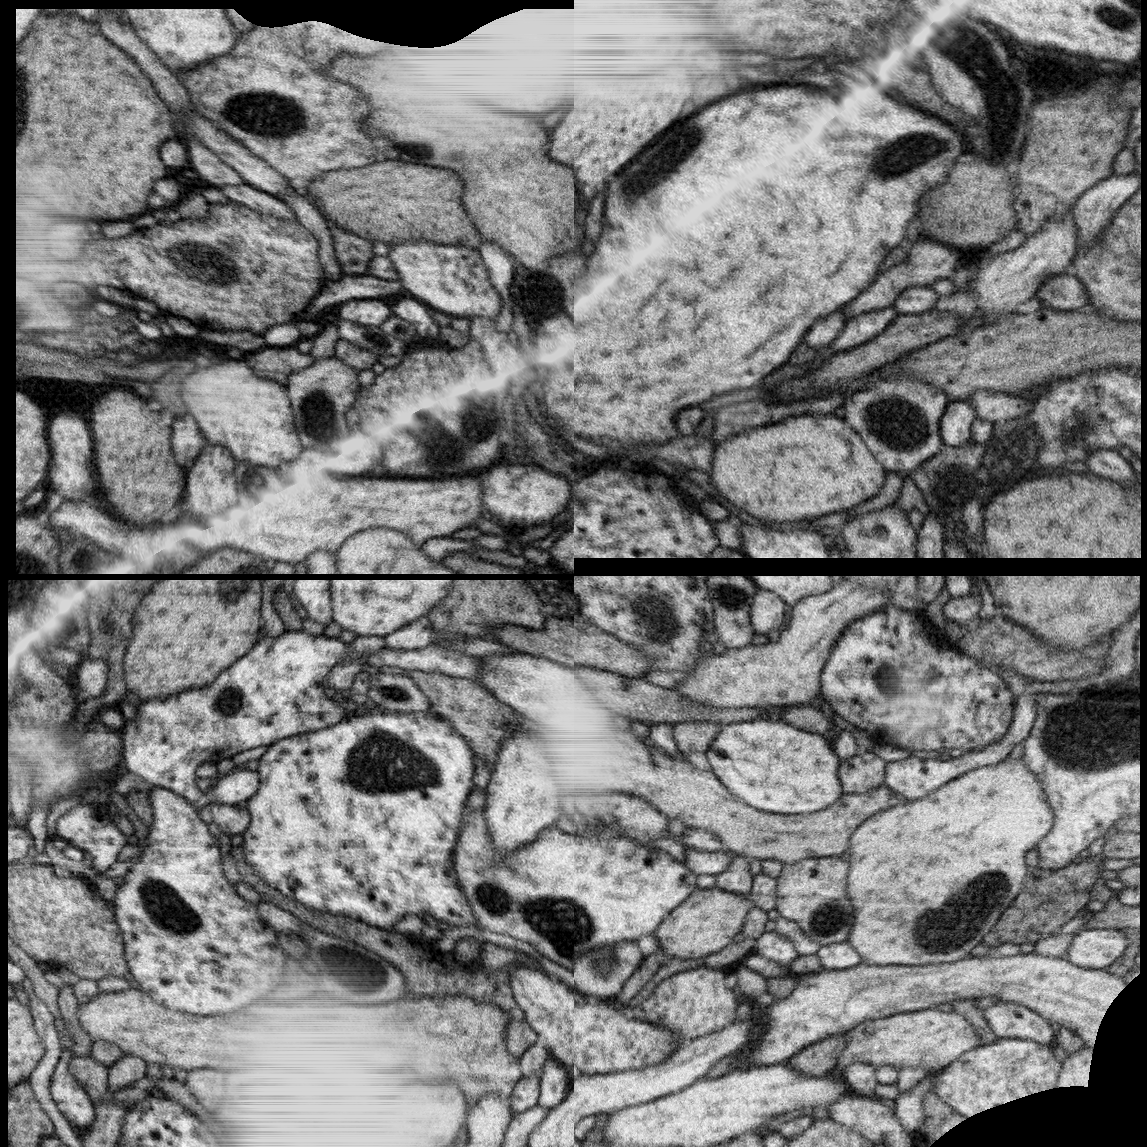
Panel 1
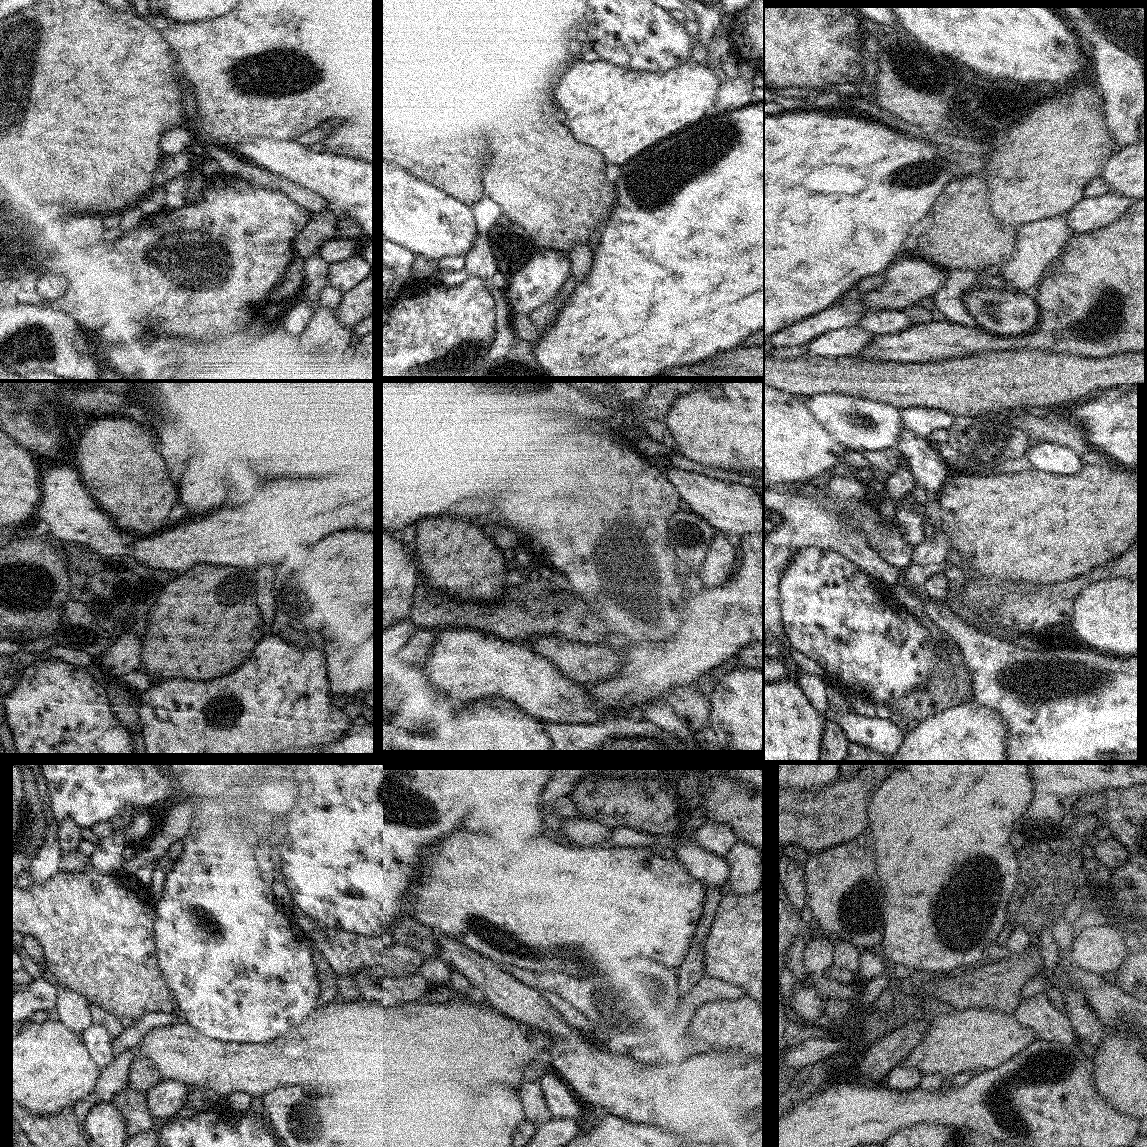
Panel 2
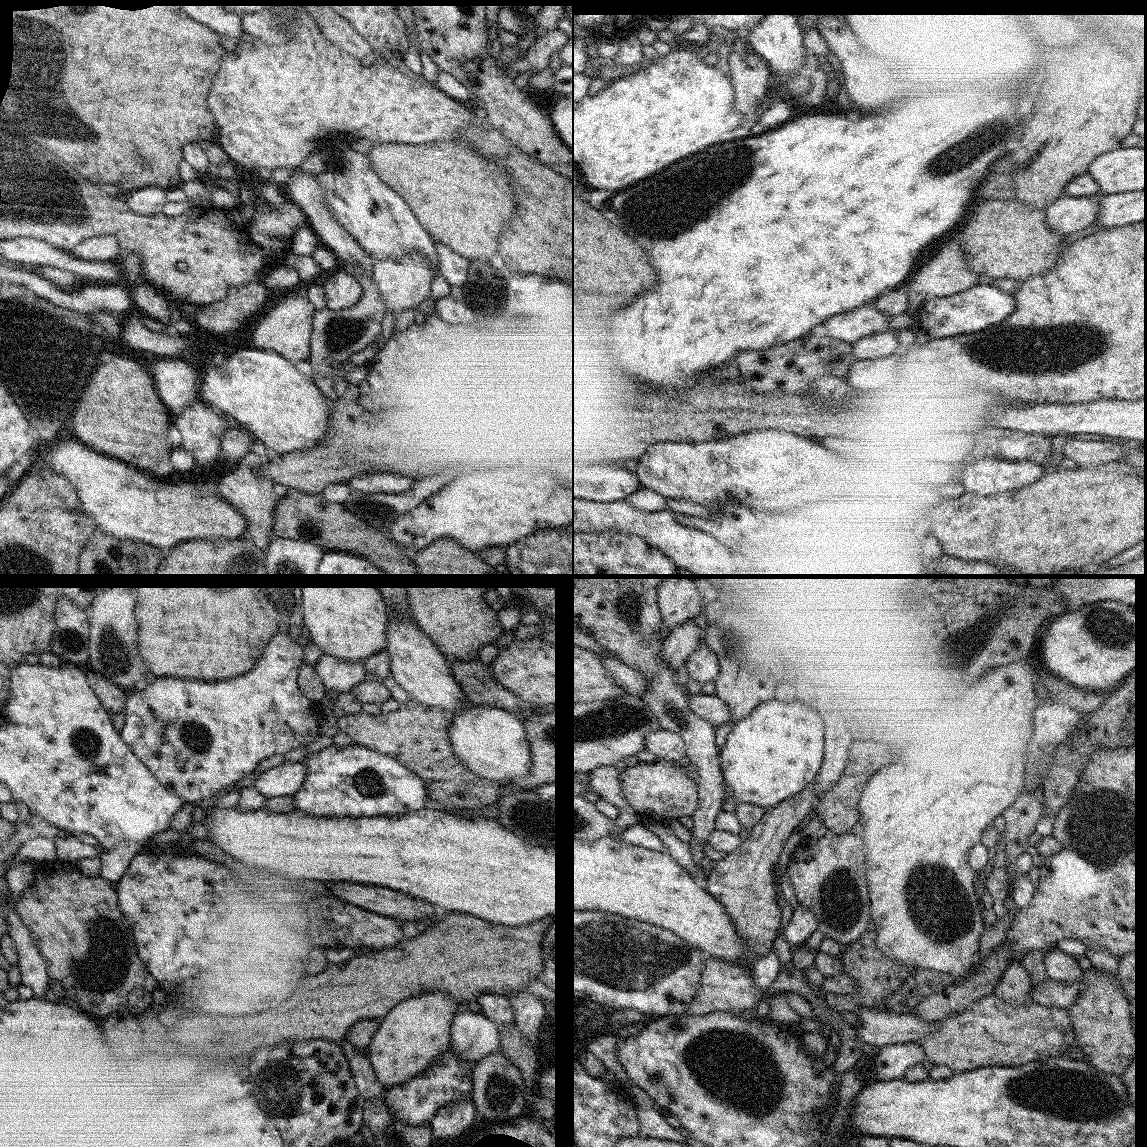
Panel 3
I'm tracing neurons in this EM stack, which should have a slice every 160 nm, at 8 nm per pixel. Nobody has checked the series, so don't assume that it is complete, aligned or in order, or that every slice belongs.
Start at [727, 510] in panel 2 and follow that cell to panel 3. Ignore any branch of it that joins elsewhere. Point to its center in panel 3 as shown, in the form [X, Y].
[480, 509]

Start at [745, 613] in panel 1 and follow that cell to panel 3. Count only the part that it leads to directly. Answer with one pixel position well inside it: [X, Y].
[679, 598]

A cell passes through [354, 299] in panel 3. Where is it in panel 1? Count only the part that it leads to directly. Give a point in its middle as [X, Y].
[368, 314]

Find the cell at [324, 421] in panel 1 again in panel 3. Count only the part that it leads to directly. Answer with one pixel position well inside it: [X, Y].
[336, 334]

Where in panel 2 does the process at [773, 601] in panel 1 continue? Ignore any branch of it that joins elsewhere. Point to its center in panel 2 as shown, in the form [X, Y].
[722, 556]

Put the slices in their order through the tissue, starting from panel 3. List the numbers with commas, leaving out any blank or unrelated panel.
3, 2, 1

